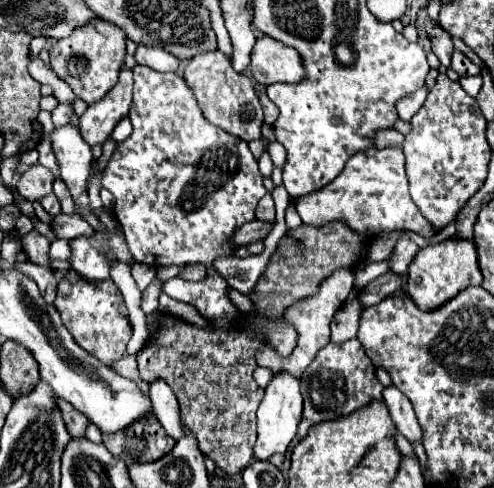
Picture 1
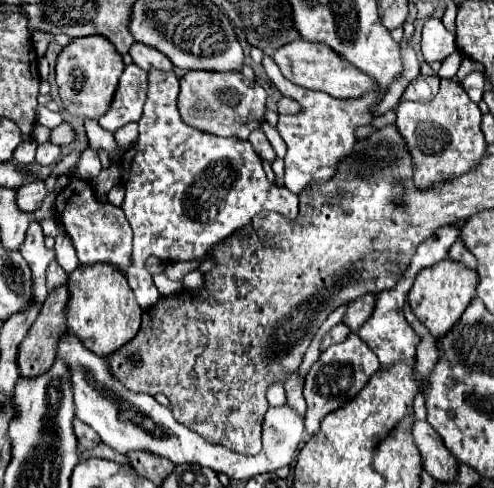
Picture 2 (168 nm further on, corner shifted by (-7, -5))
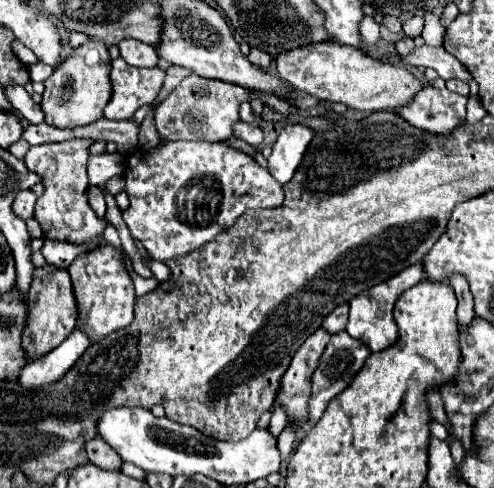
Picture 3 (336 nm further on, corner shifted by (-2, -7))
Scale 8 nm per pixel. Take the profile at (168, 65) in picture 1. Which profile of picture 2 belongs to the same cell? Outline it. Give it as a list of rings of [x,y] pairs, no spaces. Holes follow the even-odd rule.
[[[135,42],[135,46],[131,46],[129,54],[133,58],[133,64],[137,64],[143,70],[153,70],[153,68],[157,68],[157,70],[173,70],[173,64],[169,62],[169,58],[163,56],[159,50],[147,46],[147,44]]]

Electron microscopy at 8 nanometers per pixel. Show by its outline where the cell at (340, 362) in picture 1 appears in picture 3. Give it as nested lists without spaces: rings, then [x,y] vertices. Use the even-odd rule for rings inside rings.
[[[348,332],[332,334],[332,338],[330,338],[330,342],[328,342],[328,346],[320,358],[320,364],[312,374],[312,394],[310,394],[310,402],[308,402],[308,424],[310,426],[314,426],[320,420],[328,402],[334,396],[338,396],[350,384],[350,380],[362,370],[362,366],[370,354],[372,354],[370,348],[366,344],[362,344],[360,340],[348,336]]]

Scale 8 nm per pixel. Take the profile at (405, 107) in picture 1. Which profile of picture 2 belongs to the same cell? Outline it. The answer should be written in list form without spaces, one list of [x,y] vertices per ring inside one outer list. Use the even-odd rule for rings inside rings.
[[[441,68],[437,74],[433,76],[423,76],[419,74],[417,78],[413,78],[407,86],[407,90],[403,92],[401,100],[413,100],[413,102],[431,102],[439,90],[439,82],[441,78],[445,78],[445,68]]]

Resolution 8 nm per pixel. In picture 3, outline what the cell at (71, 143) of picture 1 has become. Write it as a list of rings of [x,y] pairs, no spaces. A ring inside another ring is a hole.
[[[118,152],[90,156],[88,158],[88,178],[90,178],[90,184],[94,184],[94,186],[102,184],[102,182],[106,182],[112,176],[122,174],[122,168],[126,168],[126,160]]]

